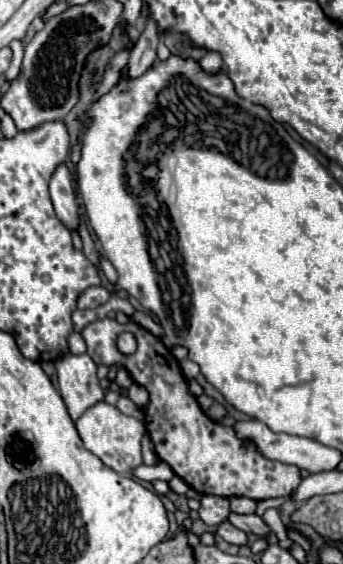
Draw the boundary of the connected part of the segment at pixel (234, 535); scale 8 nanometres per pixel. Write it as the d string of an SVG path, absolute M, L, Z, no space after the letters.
M224 520L224 522L218 526L218 534L220 534L226 542L230 542L230 544L237 546L248 544L247 535L243 531L236 528L236 526L232 526L228 520Z

